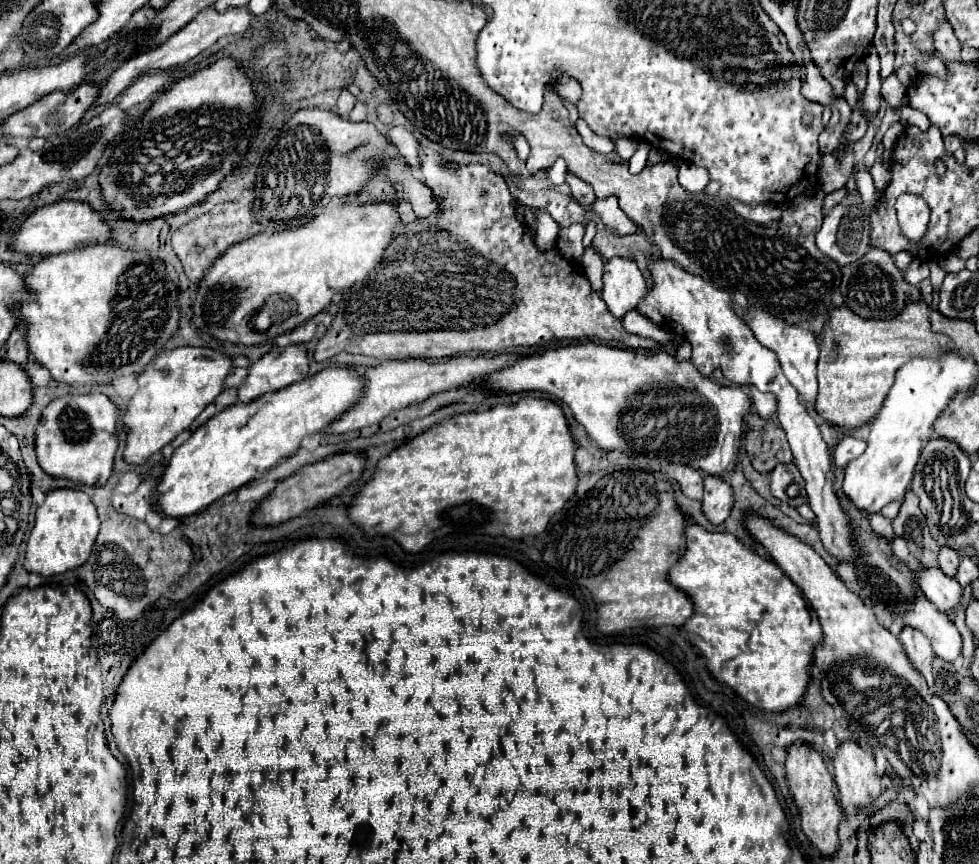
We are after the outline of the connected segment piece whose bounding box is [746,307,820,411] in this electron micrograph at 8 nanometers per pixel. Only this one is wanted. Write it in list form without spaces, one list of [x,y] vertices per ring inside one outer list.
[[[750,307],[750,311],[746,313],[746,321],[752,327],[756,339],[778,355],[778,361],[782,365],[786,379],[798,389],[804,407],[812,411],[816,403],[816,389],[818,389],[818,381],[816,381],[816,363],[818,363],[818,353],[820,353],[818,335],[810,329],[807,322],[788,325],[786,321],[762,311],[760,307]]]

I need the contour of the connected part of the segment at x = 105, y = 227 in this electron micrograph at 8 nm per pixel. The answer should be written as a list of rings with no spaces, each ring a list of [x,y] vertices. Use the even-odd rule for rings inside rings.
[[[58,201],[52,205],[46,205],[42,209],[36,209],[20,227],[18,235],[10,241],[10,245],[16,251],[30,253],[30,255],[54,255],[54,253],[66,253],[74,249],[82,249],[88,245],[98,243],[110,243],[112,241],[112,229],[110,225],[98,215],[98,211],[86,203],[86,201]]]

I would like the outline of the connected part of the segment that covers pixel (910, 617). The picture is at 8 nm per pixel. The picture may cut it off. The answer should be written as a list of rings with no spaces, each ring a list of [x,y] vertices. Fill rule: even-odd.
[[[922,593],[914,607],[904,613],[904,623],[922,629],[940,659],[954,663],[962,657],[962,637],[958,629],[940,611],[936,611],[936,607]]]

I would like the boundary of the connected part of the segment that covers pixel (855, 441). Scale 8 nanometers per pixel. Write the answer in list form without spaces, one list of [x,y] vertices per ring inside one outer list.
[[[844,435],[844,439],[838,443],[836,451],[834,451],[834,463],[838,467],[846,467],[848,461],[854,461],[856,457],[860,457],[866,449],[866,443],[854,435]]]

